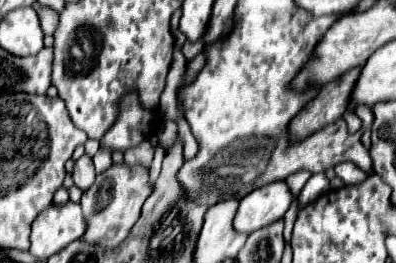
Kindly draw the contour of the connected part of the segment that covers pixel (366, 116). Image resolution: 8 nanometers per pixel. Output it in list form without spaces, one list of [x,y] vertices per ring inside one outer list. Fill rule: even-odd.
[[[359,105],[355,109],[355,113],[362,120],[362,127],[365,130],[369,130],[374,120],[371,108],[365,105]]]

